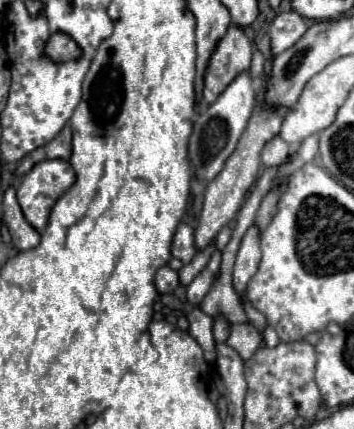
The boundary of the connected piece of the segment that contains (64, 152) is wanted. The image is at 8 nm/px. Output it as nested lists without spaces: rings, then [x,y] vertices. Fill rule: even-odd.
[[[65,125],[61,129],[61,133],[49,141],[49,145],[43,145],[43,147],[37,147],[35,151],[29,153],[29,159],[33,163],[39,163],[39,161],[45,161],[45,159],[65,159],[69,161],[71,157],[71,127]]]

